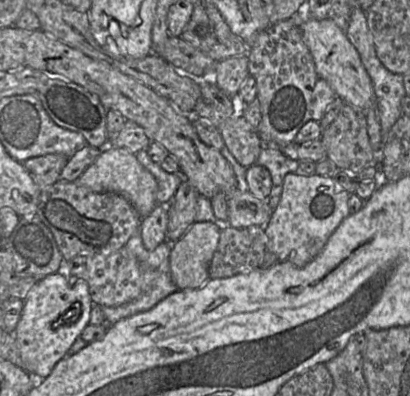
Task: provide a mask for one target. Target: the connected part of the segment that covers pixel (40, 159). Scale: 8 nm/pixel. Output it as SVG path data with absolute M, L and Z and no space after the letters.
M47 154L29 158L23 164L40 190L43 190L60 179L61 171L68 159L63 154Z

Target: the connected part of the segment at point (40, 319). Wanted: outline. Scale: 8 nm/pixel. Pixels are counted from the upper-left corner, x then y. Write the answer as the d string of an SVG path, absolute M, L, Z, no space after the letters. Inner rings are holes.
M60 269L37 281L23 302L21 317L14 331L23 362L22 369L35 380L44 379L50 375L54 366L68 355L70 347L89 324L93 306L89 286L83 279L72 278L65 270ZM75 302L80 303L80 316L77 320L62 322L54 328L53 323L63 321L63 315L73 307Z

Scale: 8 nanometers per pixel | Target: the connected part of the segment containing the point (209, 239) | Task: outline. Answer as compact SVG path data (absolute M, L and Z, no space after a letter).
M194 222L170 251L172 281L179 290L202 287L209 279L209 265L221 228L214 222Z

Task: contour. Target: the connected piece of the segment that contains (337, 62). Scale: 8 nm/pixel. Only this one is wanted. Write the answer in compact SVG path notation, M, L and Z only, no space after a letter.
M309 17L301 25L301 32L303 42L314 59L316 71L330 85L336 96L360 111L374 106L376 95L371 78L345 31L329 18L317 20Z

